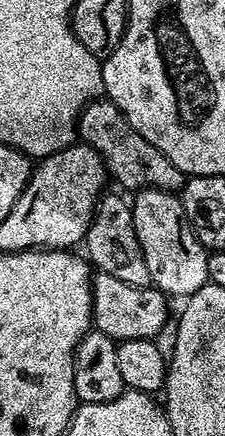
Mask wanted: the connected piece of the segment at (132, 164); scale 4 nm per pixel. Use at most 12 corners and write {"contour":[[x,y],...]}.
{"contour":[[105,98],[78,115],[81,143],[129,190],[188,179]]}

